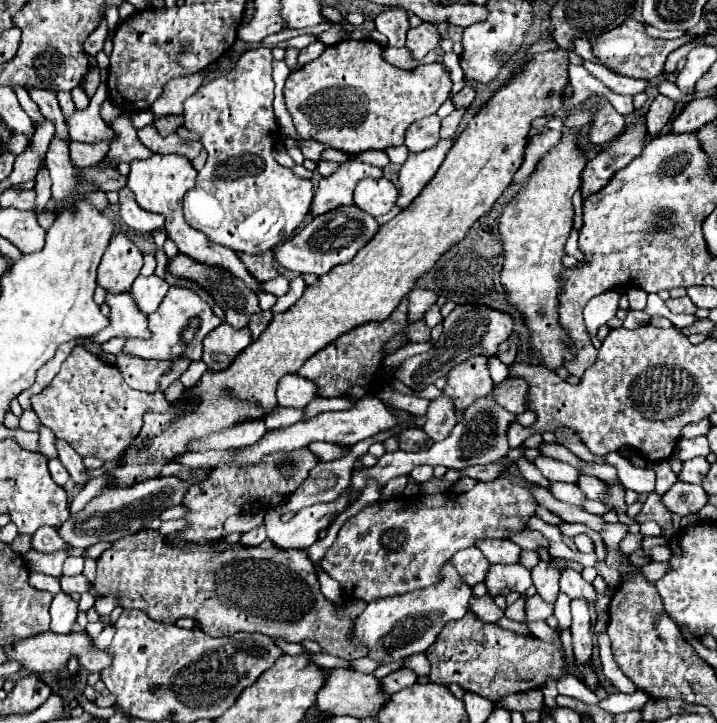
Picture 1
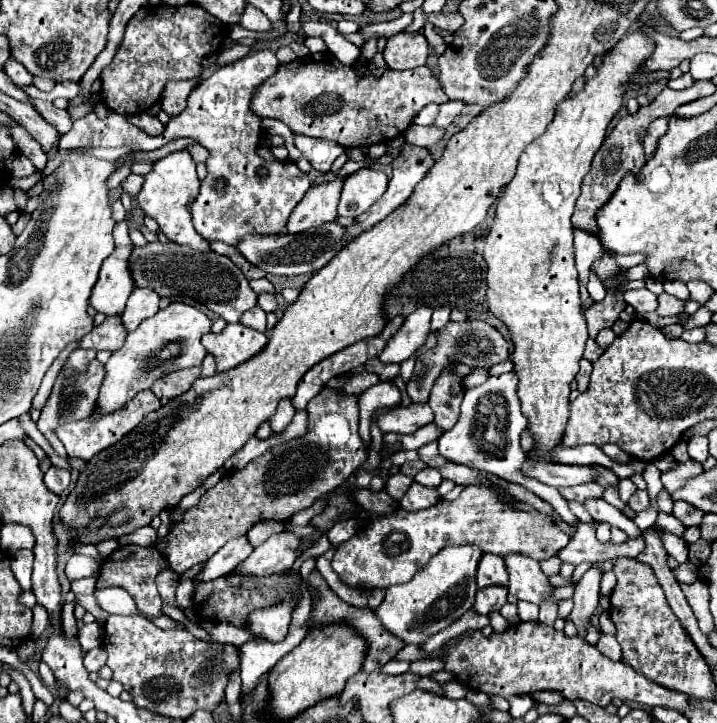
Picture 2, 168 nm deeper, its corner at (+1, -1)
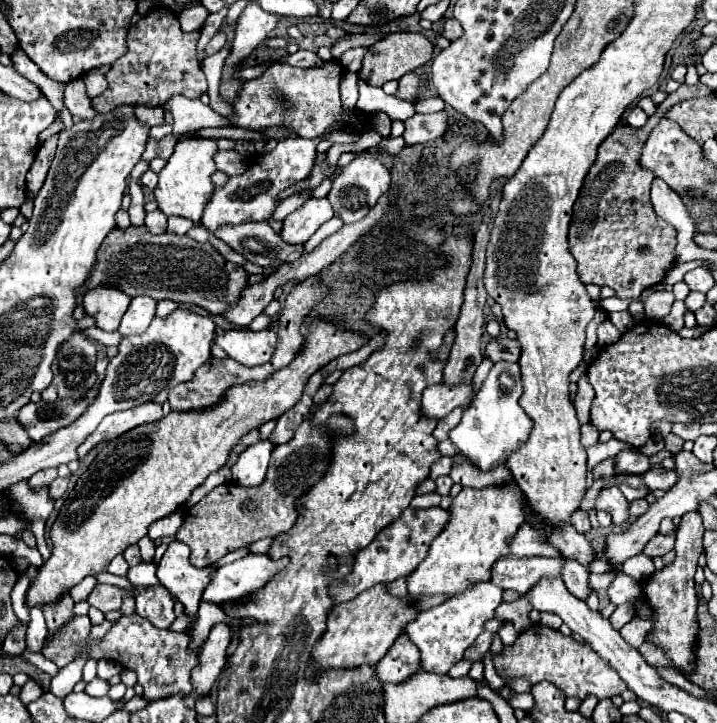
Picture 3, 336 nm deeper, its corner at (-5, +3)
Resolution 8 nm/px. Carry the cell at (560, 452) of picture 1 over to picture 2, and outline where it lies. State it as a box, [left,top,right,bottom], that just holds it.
[602,484,626,510]

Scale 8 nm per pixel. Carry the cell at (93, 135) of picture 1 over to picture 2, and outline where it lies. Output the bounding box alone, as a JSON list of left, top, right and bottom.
[30,98,74,134]

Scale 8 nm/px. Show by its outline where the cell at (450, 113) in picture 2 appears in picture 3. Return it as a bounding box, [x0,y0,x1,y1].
[402,112,446,144]

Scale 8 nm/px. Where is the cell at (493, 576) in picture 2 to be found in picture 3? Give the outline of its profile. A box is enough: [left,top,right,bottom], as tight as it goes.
[492,556,562,594]

